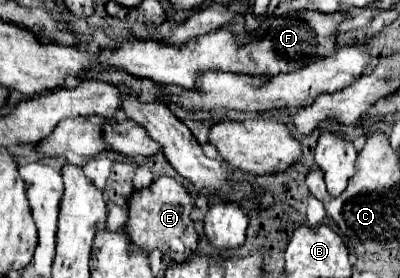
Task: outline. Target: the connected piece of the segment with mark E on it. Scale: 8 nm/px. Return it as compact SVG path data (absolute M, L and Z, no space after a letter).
M162 176L156 182L152 182L148 188L142 188L134 192L128 200L130 206L130 218L126 222L126 230L134 242L134 246L152 252L154 248L160 248L166 256L170 256L176 262L184 262L196 252L198 246L198 232L190 218L190 212L194 208L194 198L182 186L170 176Z

